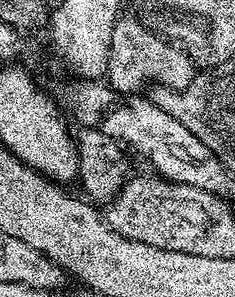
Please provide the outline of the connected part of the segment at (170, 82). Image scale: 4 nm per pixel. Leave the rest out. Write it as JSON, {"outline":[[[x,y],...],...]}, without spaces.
{"outline":[[[119,16],[112,31],[112,47],[108,51],[108,63],[104,74],[111,89],[123,95],[134,95],[141,85],[151,81],[151,86],[164,89],[183,89],[192,83],[196,66],[191,54],[181,44],[161,37],[137,16]]]}

